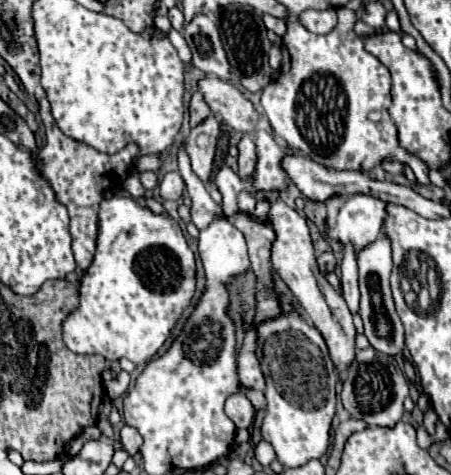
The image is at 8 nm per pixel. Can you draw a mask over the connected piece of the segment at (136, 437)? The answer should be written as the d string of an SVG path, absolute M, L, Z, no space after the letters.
M123 425L123 429L121 429L121 443L123 443L123 447L125 447L131 455L135 455L135 453L141 449L143 439L141 439L141 435L137 433L137 429L133 429L131 425Z

